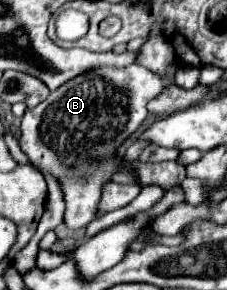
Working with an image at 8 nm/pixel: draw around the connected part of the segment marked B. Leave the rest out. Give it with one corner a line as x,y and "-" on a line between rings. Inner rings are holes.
133,63
131,67
97,67
91,71
85,71
83,75
77,75
75,79
69,79
59,89
51,91
49,97
39,103
33,109
27,109
23,115
23,127
21,127
21,151
31,159
33,165
51,171
63,187
65,193
65,225
69,229
85,229
97,213
97,203
101,199
101,185
111,181
111,175
117,167
123,165
121,157
117,157
117,147
133,135
133,131
139,129
139,125
147,117
147,103
155,99
155,95
161,95
167,87
173,85
175,71
179,69
179,63
171,63
171,73
167,77
159,77
157,73
149,71
143,65

